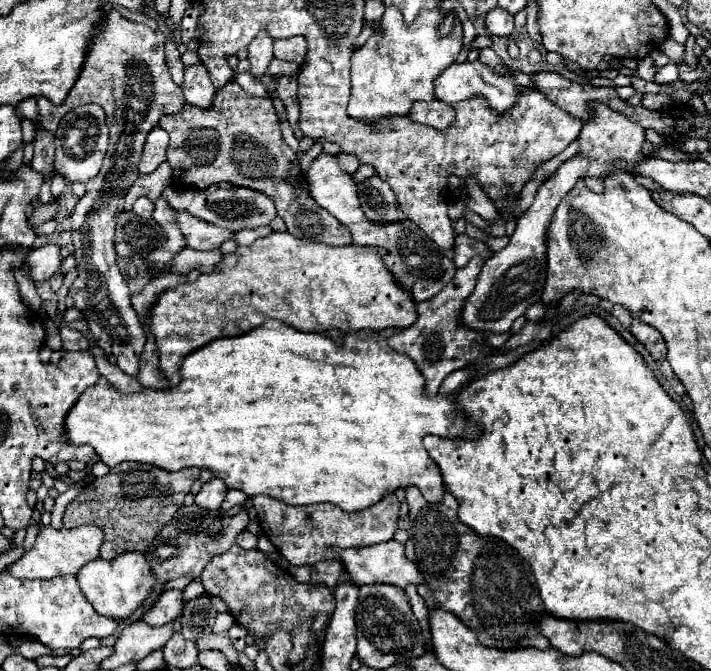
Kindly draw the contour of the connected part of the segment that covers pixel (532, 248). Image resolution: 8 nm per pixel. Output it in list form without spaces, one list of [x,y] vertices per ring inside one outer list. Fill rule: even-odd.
[[[580,153],[564,161],[556,173],[552,173],[538,189],[536,199],[518,221],[516,221],[516,231],[510,237],[510,243],[496,255],[492,255],[478,277],[474,293],[468,297],[464,309],[462,309],[462,321],[466,327],[476,329],[476,331],[492,331],[492,333],[504,333],[512,327],[512,323],[526,313],[526,309],[534,303],[540,301],[544,283],[546,283],[546,235],[548,235],[548,223],[552,221],[552,215],[560,203],[560,199],[572,191],[578,179],[586,179],[588,173],[588,159]],[[496,261],[502,273],[496,277]]]

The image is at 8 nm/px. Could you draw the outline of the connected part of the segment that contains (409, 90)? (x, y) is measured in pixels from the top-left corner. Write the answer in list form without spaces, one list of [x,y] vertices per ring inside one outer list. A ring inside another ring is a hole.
[[[386,7],[382,15],[382,33],[374,33],[362,49],[352,53],[352,97],[348,103],[348,115],[364,119],[364,123],[376,123],[384,117],[408,115],[412,103],[434,99],[434,79],[452,65],[462,49],[462,27],[456,23],[448,37],[438,37],[436,29],[442,21],[440,7],[432,11],[420,11],[416,19],[406,25],[398,7]]]

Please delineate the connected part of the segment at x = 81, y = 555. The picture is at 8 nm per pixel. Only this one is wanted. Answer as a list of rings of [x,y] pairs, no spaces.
[[[82,525],[76,529],[62,529],[56,531],[52,527],[42,527],[36,545],[22,555],[14,565],[8,567],[8,571],[14,577],[24,577],[24,579],[52,579],[60,575],[76,575],[84,563],[94,561],[100,557],[100,545],[104,543],[104,531],[96,525]]]

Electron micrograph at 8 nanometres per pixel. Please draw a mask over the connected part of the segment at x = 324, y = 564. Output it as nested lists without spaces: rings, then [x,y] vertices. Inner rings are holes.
[[[320,561],[316,565],[312,565],[312,577],[310,583],[324,583],[326,587],[334,589],[340,575],[344,573],[344,567],[340,561]]]

